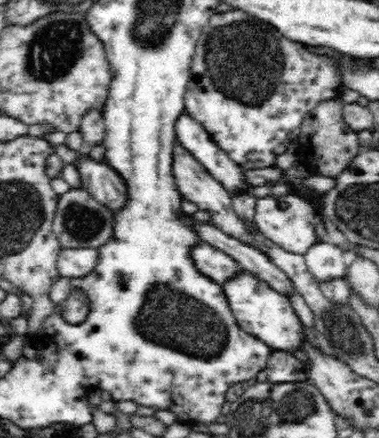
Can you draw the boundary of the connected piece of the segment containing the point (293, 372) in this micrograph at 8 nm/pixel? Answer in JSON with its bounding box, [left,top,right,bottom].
[265,351,309,384]

